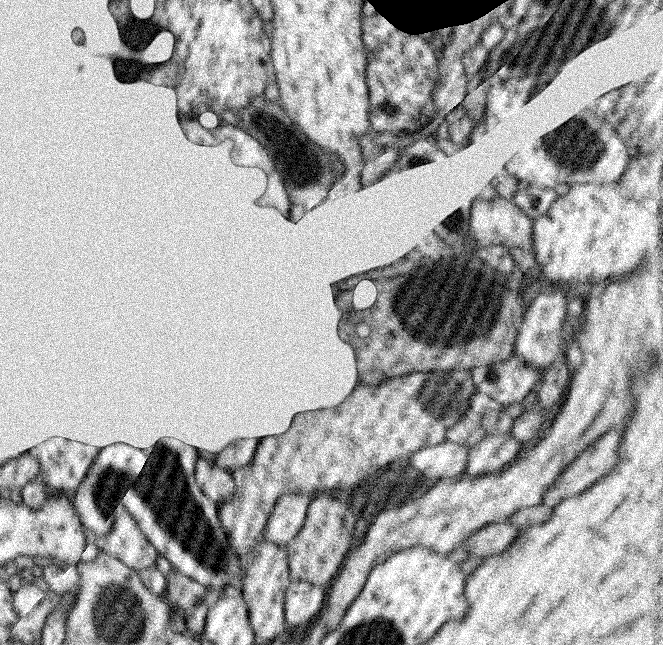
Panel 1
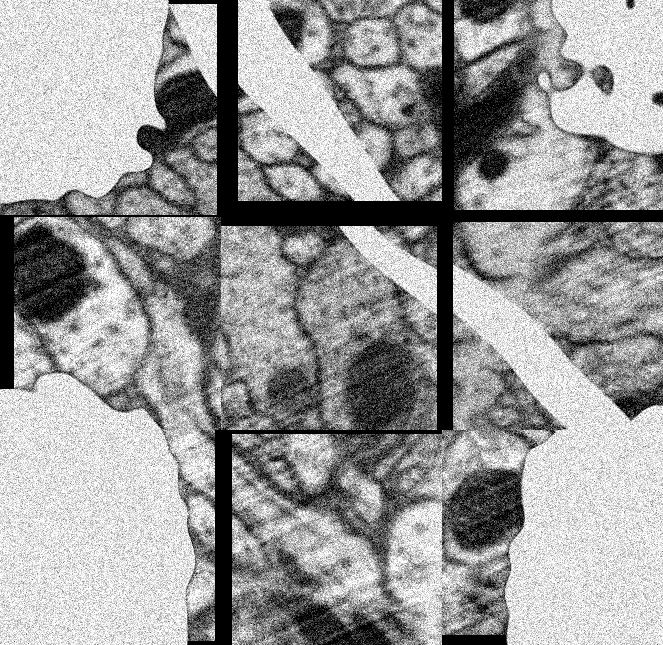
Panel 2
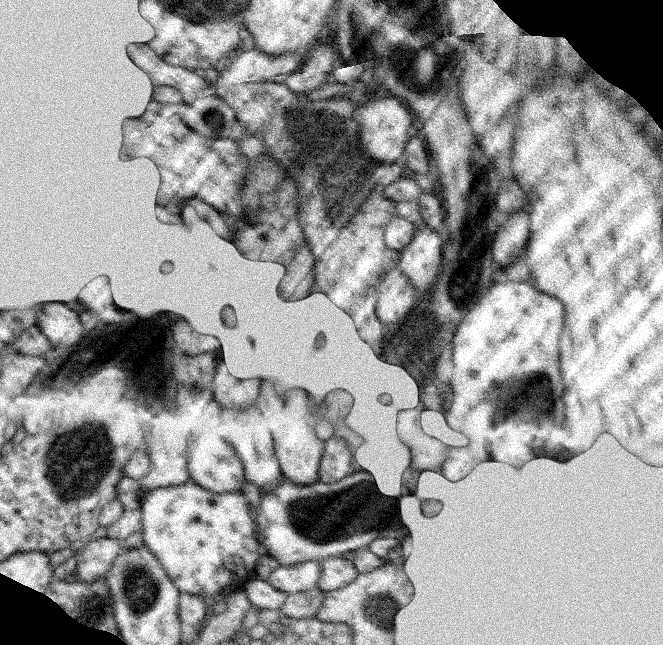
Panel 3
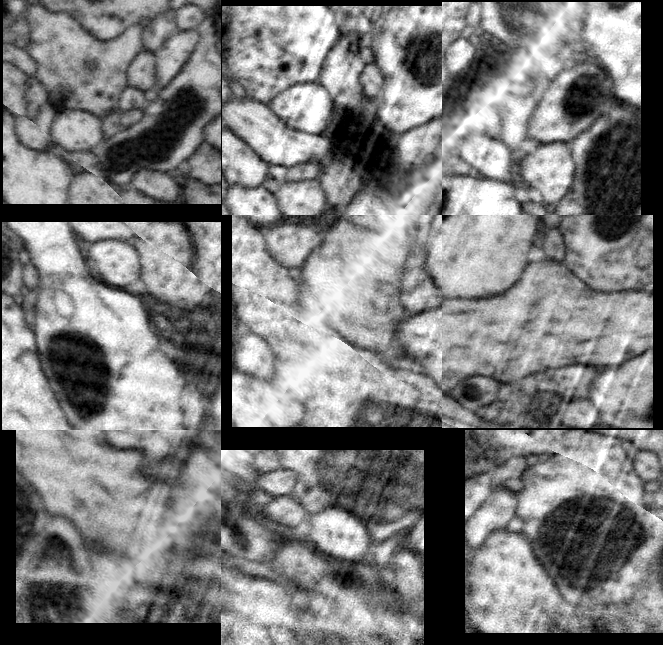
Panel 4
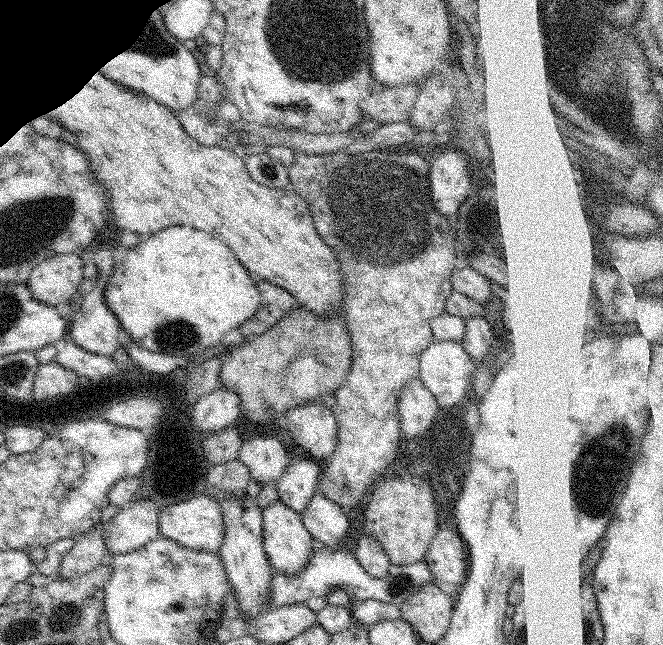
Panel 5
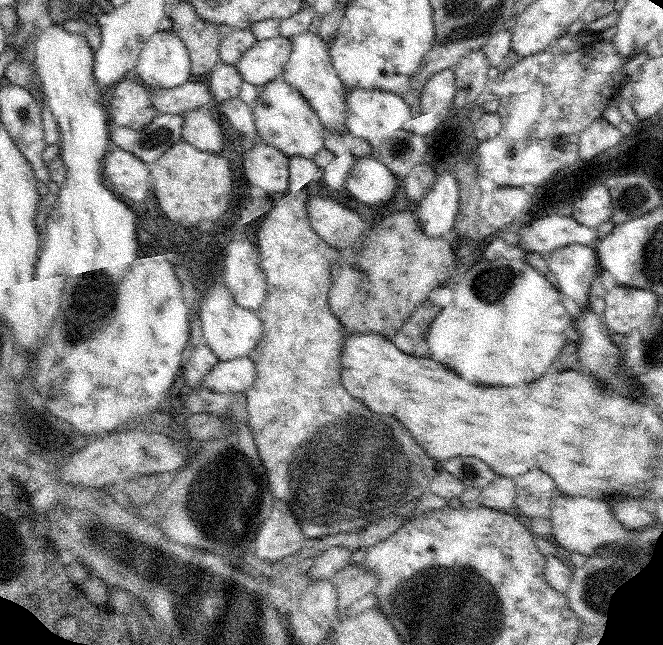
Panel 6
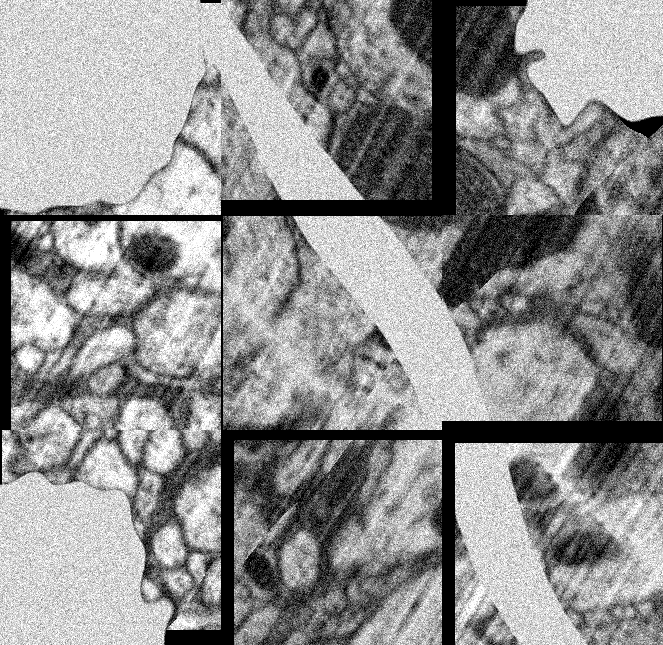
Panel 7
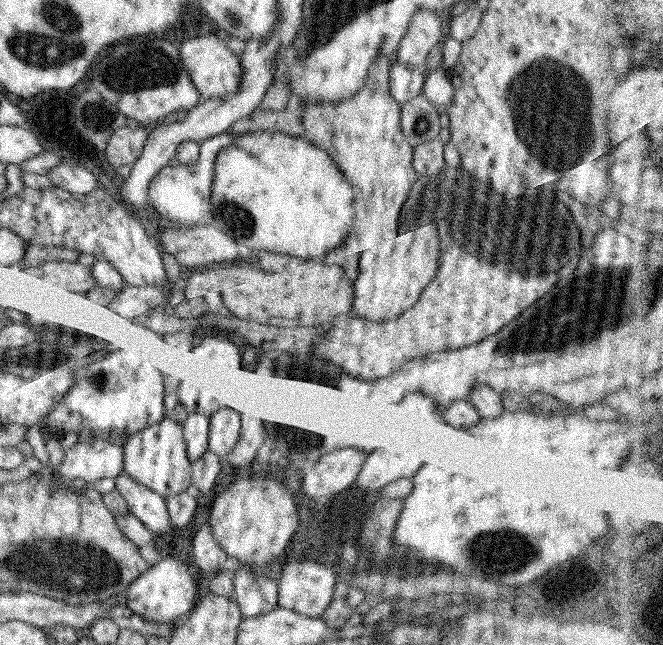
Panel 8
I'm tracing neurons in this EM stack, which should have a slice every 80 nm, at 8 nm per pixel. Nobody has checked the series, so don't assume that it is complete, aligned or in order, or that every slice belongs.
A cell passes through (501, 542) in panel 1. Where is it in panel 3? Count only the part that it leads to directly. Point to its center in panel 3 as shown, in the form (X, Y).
(511, 237)

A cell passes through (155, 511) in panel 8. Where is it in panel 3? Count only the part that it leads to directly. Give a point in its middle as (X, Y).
(293, 578)

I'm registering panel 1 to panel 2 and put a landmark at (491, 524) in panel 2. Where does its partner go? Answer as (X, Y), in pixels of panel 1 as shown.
(593, 134)

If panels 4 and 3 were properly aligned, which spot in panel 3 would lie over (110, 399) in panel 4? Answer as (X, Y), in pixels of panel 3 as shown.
(522, 353)

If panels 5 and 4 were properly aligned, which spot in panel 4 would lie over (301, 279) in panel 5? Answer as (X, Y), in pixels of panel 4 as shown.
(405, 331)

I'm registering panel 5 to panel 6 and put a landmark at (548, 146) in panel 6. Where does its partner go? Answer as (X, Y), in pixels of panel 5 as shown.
(80, 447)

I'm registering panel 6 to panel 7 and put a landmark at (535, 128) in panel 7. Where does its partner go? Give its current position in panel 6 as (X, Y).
(326, 608)

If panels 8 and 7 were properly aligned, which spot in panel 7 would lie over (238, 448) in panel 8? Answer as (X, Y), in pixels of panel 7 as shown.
(182, 449)

